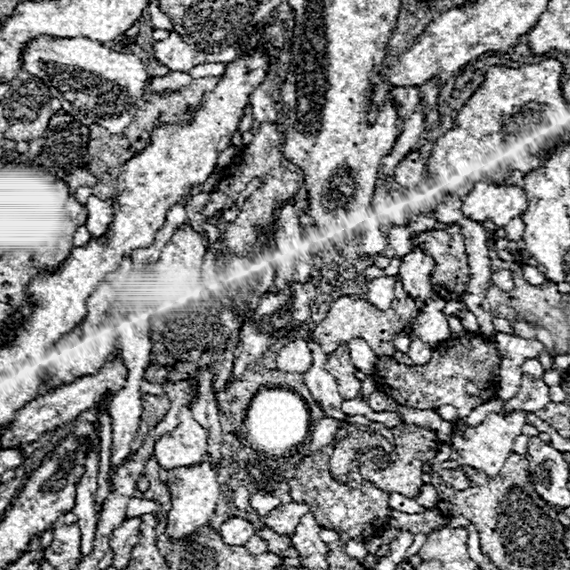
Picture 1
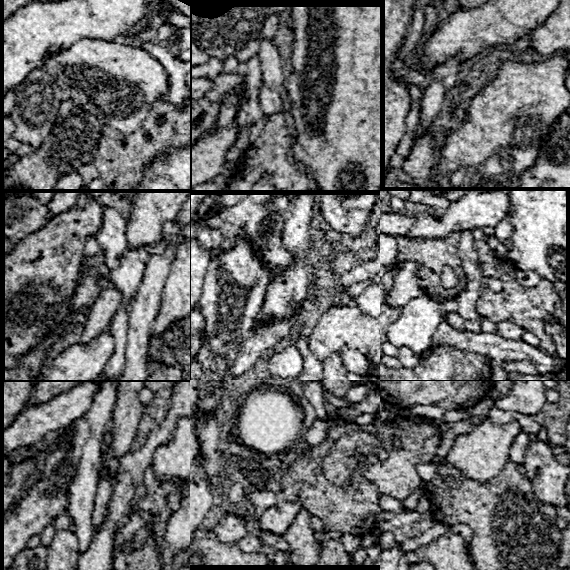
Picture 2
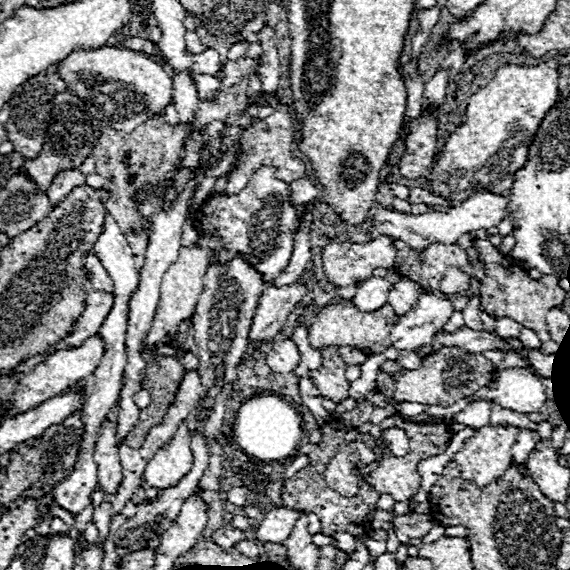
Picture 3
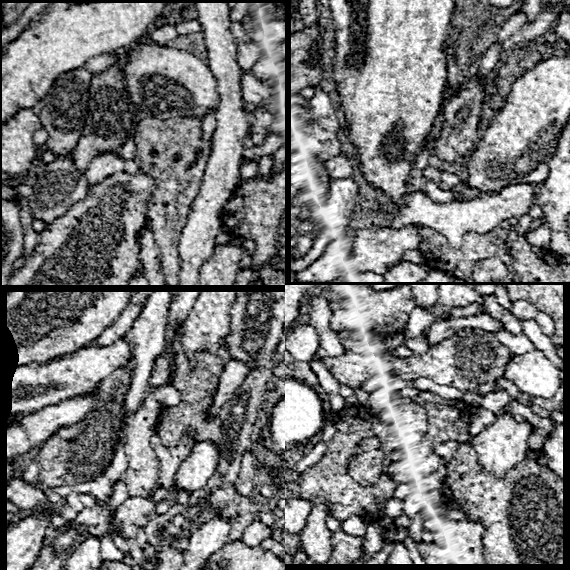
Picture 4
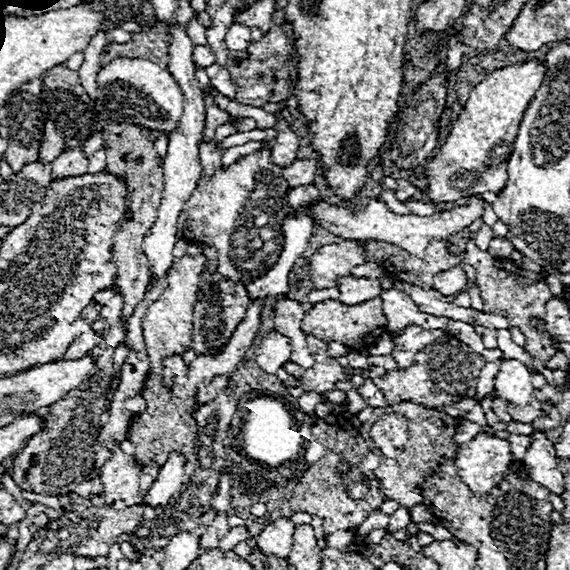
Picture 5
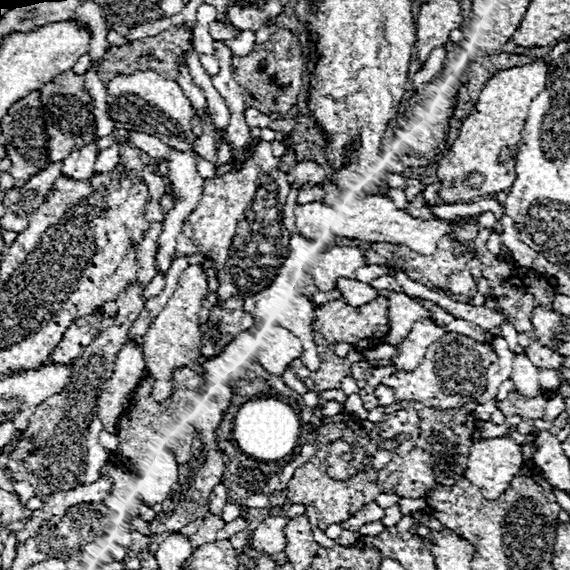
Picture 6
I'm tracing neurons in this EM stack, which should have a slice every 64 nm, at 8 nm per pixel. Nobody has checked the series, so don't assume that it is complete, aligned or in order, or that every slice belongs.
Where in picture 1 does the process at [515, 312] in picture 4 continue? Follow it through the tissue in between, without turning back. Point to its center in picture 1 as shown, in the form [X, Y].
[527, 331]

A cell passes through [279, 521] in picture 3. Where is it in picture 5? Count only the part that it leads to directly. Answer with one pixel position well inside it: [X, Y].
[278, 540]

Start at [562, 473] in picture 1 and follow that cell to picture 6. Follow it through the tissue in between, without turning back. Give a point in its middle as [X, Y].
[551, 463]

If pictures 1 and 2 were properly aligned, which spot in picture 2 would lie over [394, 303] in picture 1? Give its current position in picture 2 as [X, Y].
[385, 305]

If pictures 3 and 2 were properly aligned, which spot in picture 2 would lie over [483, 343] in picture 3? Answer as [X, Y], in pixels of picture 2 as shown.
[479, 343]

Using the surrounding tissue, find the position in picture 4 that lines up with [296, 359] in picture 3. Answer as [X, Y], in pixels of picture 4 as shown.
[317, 346]

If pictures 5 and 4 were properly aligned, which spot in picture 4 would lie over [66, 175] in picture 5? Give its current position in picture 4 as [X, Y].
[107, 169]

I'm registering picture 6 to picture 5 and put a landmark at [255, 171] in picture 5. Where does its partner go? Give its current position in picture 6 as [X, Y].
[258, 179]

